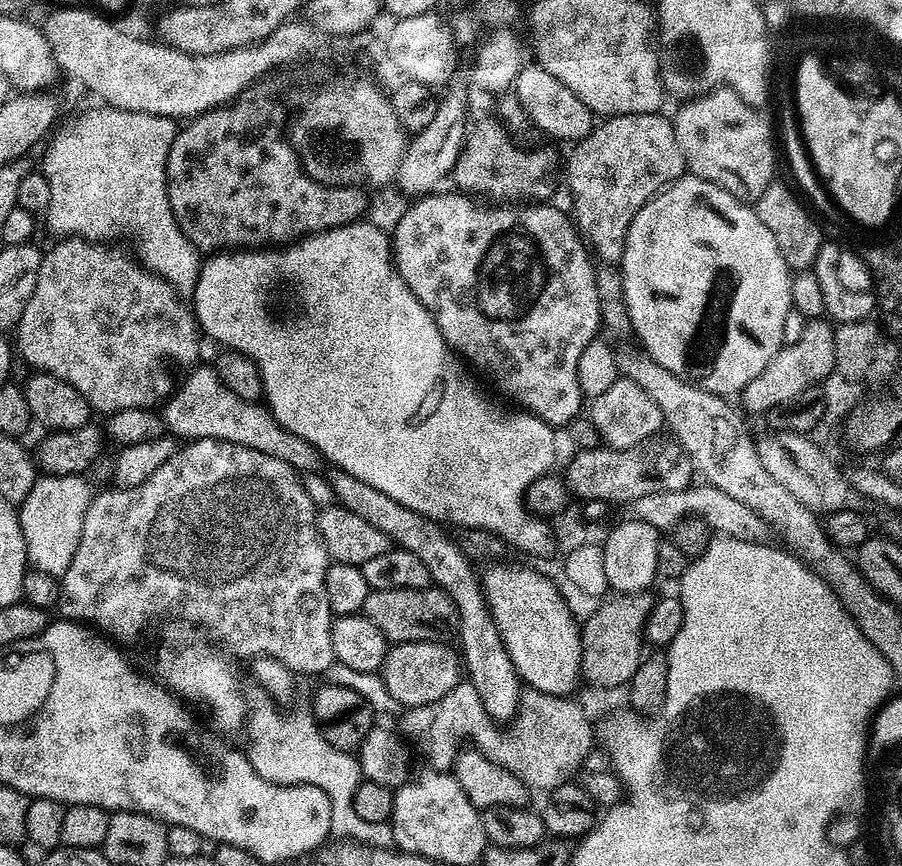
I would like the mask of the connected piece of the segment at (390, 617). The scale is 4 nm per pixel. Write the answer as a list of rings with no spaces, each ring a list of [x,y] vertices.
[[[429,586],[418,590],[378,590],[369,591],[364,603],[363,616],[370,618],[378,630],[392,644],[405,644],[411,640],[418,642],[441,642],[449,639],[448,635],[457,631],[460,619],[456,603],[442,591],[442,589]]]

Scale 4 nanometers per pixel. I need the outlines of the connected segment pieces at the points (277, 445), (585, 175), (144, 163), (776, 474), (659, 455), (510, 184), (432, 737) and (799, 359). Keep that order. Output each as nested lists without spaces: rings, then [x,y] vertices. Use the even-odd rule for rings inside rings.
[[[196,366],[180,385],[163,401],[162,419],[165,429],[184,442],[224,440],[247,449],[260,450],[270,458],[281,459],[296,471],[318,472],[326,461],[316,447],[280,425],[269,409],[260,402],[244,400],[225,386],[215,367]]]
[[[660,112],[610,116],[601,119],[588,137],[575,141],[571,148],[568,165],[565,168],[563,165],[562,172],[568,175],[568,192],[572,195],[570,212],[574,223],[597,261],[608,266],[619,265],[624,256],[626,234],[630,230],[630,222],[634,222],[634,214],[638,214],[638,210],[642,210],[642,206],[646,206],[646,202],[657,192],[663,192],[668,185],[685,175],[684,155],[672,129],[672,120]]]
[[[107,106],[95,107],[66,121],[64,125],[61,123],[47,141],[49,144],[44,152],[42,171],[50,182],[50,206],[46,213],[49,230],[56,238],[81,236],[83,240],[97,242],[132,240],[134,255],[145,268],[161,276],[177,292],[191,293],[196,287],[202,256],[186,238],[186,234],[182,234],[170,210],[166,178],[166,162],[170,146],[174,146],[177,121],[158,114],[127,112]]]
[[[773,432],[768,436],[759,437],[756,440],[758,458],[762,458],[762,466],[766,466],[766,474],[778,482],[802,506],[806,506],[811,512],[817,514],[831,514],[842,510],[861,511],[862,497],[858,490],[854,490],[852,483],[848,481],[847,475],[815,444],[811,435],[802,432]]]
[[[674,438],[645,440],[635,448],[588,448],[568,464],[568,490],[577,501],[604,499],[608,505],[627,505],[646,494],[662,490],[682,490],[693,483],[694,465],[688,451]]]
[[[498,118],[492,120],[480,120],[471,125],[470,131],[464,138],[464,148],[456,159],[456,165],[452,167],[451,183],[459,191],[471,194],[473,197],[489,196],[492,202],[548,202],[553,198],[552,191],[556,188],[556,172],[558,176],[558,164],[556,168],[556,156],[548,148],[536,148],[533,152],[527,152],[515,144],[513,133]]]
[[[461,682],[456,684],[448,694],[438,698],[438,702],[430,702],[426,706],[407,709],[399,717],[399,720],[401,719],[401,729],[399,728],[399,731],[413,745],[416,743],[420,747],[421,754],[428,759],[425,760],[427,767],[436,768],[439,772],[449,771],[456,763],[456,753],[461,751],[465,742],[470,742],[471,747],[477,748],[481,754],[486,758],[490,758],[498,766],[510,770],[510,774],[518,777],[523,784],[528,785],[529,789],[544,788],[543,790],[551,790],[557,788],[560,784],[569,783],[573,779],[572,771],[592,752],[594,724],[592,728],[587,714],[584,713],[583,706],[575,704],[574,701],[575,699],[567,696],[555,696],[554,694],[546,694],[534,688],[525,687],[520,693],[520,707],[516,715],[512,717],[510,726],[501,726],[486,714],[486,710],[482,706],[482,698],[478,698],[478,690],[474,690],[474,686],[470,683]],[[548,743],[556,744],[556,756],[544,756],[544,748],[540,744]]]
[[[809,319],[802,338],[798,342],[785,344],[780,348],[778,354],[774,354],[774,358],[770,358],[766,370],[762,370],[762,374],[758,374],[758,378],[754,378],[754,382],[747,384],[744,391],[739,393],[738,400],[742,408],[742,403],[744,403],[745,409],[743,408],[743,411],[745,413],[767,414],[771,408],[777,408],[798,398],[798,394],[802,394],[802,390],[819,385],[824,382],[820,380],[826,379],[830,374],[833,375],[836,366],[834,358],[835,333],[835,327],[827,319]]]

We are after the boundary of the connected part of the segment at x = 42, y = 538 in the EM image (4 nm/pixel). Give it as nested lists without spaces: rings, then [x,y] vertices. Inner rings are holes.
[[[37,475],[34,486],[30,486],[30,494],[26,494],[18,506],[22,538],[26,542],[26,554],[31,567],[57,578],[70,570],[74,550],[78,550],[78,542],[82,538],[82,522],[93,495],[93,485],[83,475]]]

